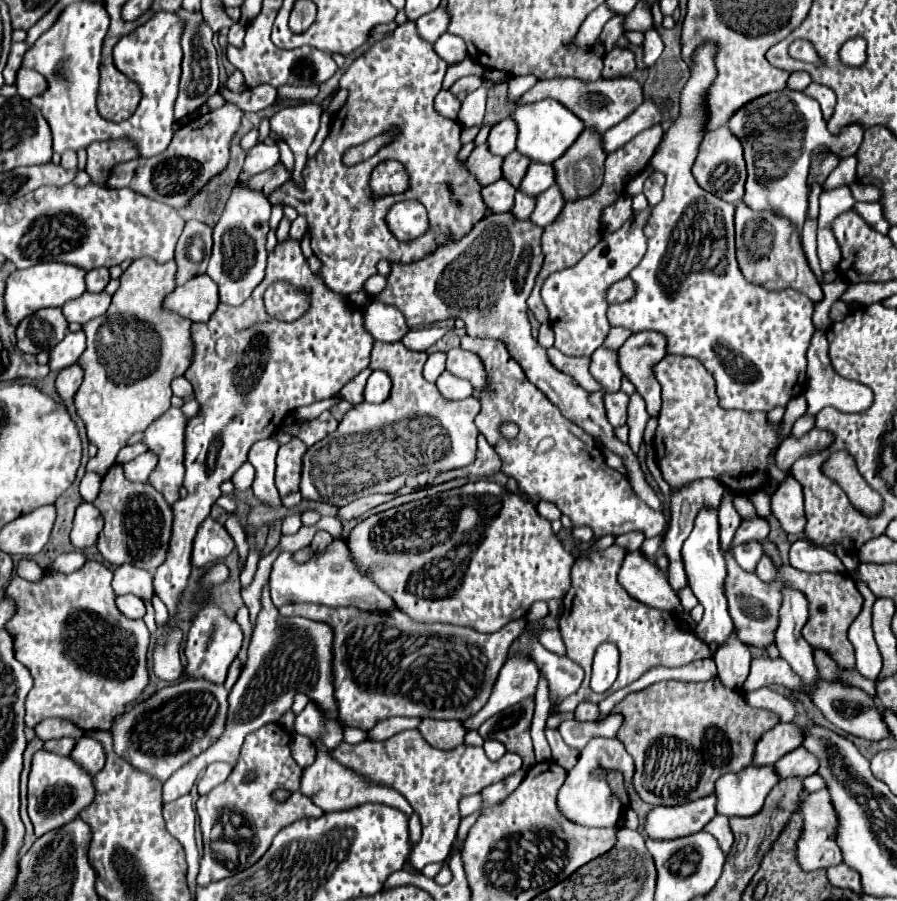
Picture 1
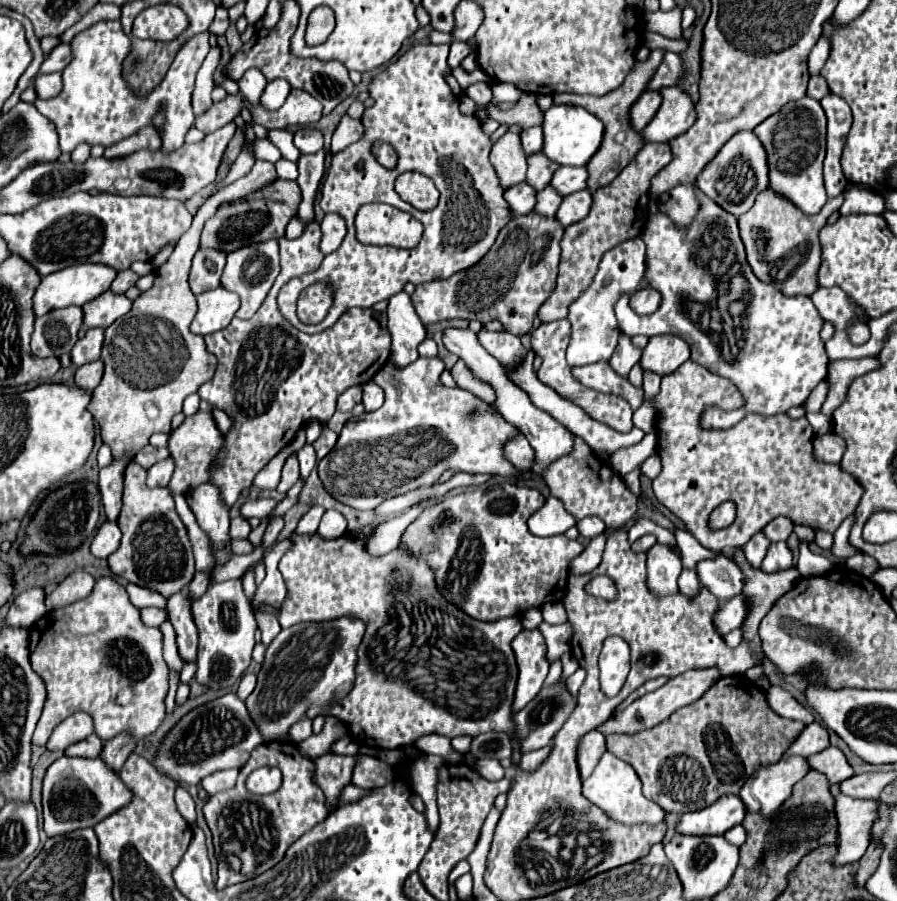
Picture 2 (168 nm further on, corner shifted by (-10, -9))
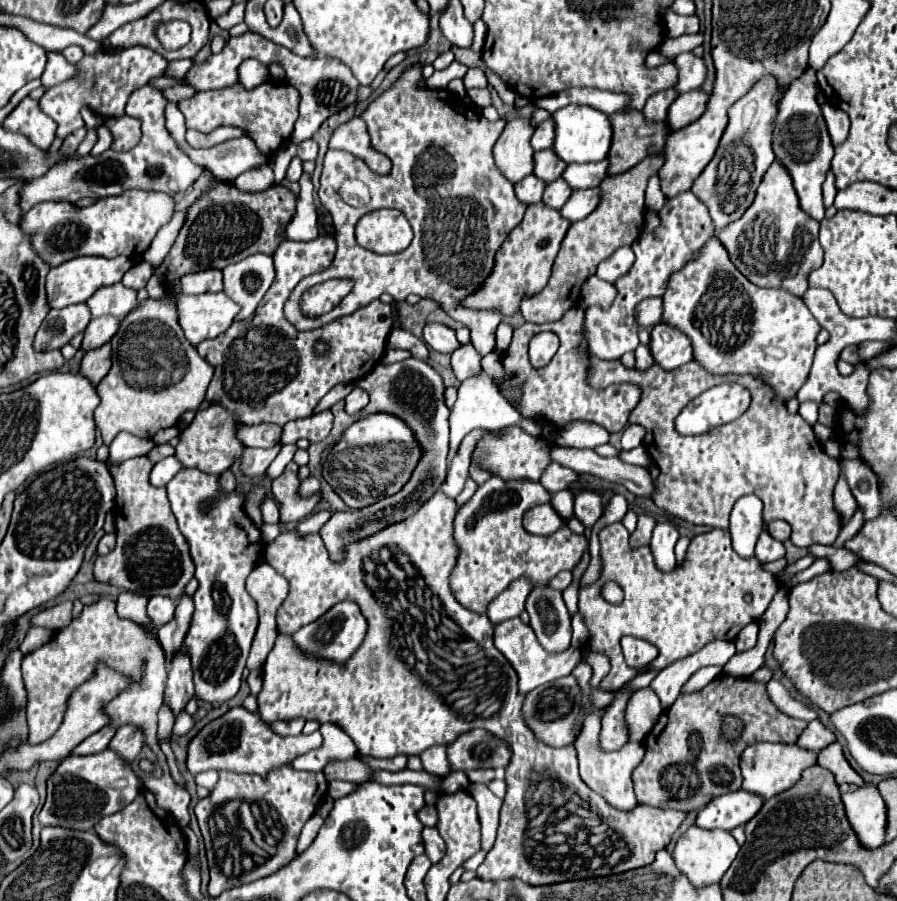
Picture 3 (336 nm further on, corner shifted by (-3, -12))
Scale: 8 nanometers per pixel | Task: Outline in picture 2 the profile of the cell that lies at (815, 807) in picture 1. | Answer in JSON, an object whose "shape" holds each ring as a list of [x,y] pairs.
{"shape":[[[846,795],[836,797],[834,813],[838,819],[838,843],[832,865],[856,863],[866,847],[872,823],[876,819],[876,801],[862,801]]]}

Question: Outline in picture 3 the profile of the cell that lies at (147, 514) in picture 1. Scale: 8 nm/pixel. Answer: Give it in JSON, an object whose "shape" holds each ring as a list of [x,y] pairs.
{"shape":[[[137,456],[111,464],[111,476],[117,486],[115,498],[115,528],[117,546],[107,556],[97,556],[93,564],[93,576],[97,582],[107,582],[131,592],[143,594],[163,594],[177,600],[187,582],[193,578],[193,562],[189,556],[189,546],[177,528],[175,516],[169,508],[167,490],[155,488],[149,482],[149,472],[153,462],[147,456]]]}

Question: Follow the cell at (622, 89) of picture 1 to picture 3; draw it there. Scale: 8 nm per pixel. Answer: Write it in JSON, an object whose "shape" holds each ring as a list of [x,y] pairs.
{"shape":[[[669,88],[669,90],[663,90],[663,92],[653,94],[653,96],[647,100],[645,108],[643,108],[645,118],[647,118],[647,120],[655,120],[655,122],[665,120],[665,118],[667,118],[667,110],[669,110],[671,102],[673,102],[677,96],[679,96],[679,92],[677,92],[675,88]]]}

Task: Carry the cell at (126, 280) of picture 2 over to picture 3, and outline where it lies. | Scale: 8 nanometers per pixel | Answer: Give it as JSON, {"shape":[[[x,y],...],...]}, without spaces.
{"shape":[[[137,262],[135,266],[129,268],[129,272],[123,276],[123,284],[127,288],[133,288],[133,290],[139,290],[139,288],[145,288],[147,280],[153,276],[153,266],[149,262]]]}

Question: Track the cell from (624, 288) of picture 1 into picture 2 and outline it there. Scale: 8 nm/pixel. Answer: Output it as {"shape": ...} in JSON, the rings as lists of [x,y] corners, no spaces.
{"shape":[[[638,289],[632,297],[630,297],[630,307],[638,313],[638,315],[650,315],[658,309],[660,305],[660,293],[654,289]]]}

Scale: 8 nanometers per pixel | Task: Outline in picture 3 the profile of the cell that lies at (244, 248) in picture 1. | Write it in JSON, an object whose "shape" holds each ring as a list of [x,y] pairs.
{"shape":[[[255,254],[237,264],[229,264],[223,270],[223,292],[241,306],[241,312],[235,316],[235,320],[245,320],[255,312],[273,278],[273,258],[265,254]]]}

